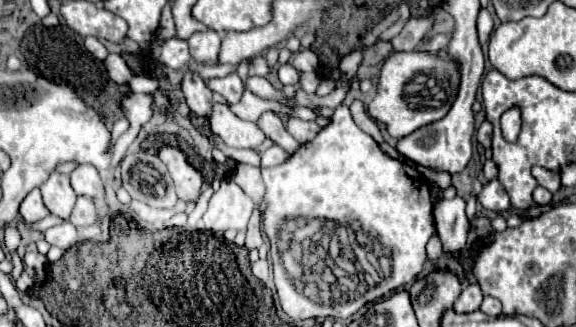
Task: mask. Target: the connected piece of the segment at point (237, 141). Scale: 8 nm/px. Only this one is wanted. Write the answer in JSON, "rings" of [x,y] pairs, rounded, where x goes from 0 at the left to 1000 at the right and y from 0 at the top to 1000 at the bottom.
{"rings":[[[370,318],[363,379],[366,404],[401,453],[446,453],[460,428],[460,410],[443,373],[418,367],[394,318]]]}

